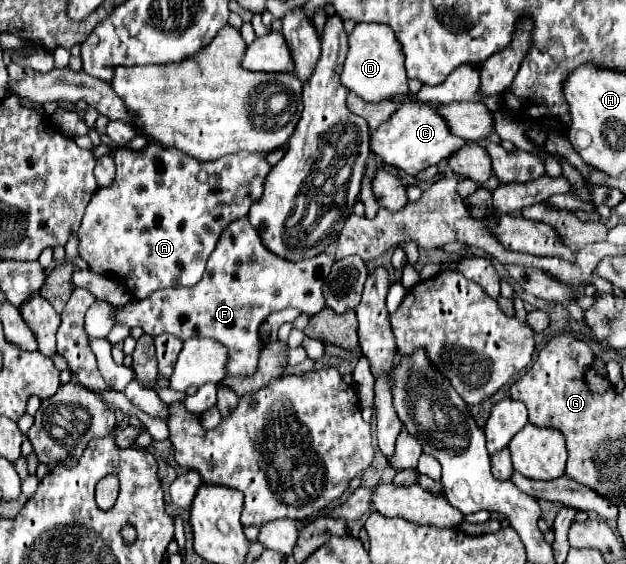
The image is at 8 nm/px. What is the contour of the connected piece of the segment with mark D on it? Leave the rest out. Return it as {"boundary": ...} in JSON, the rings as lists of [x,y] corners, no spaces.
{"boundary":[[[357,23],[349,35],[349,53],[341,73],[341,83],[357,93],[361,99],[371,103],[393,101],[397,95],[407,95],[407,73],[405,73],[403,47],[397,41],[393,29],[383,23]]]}

